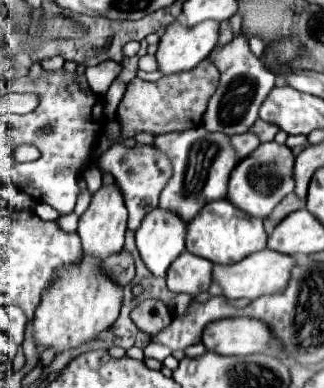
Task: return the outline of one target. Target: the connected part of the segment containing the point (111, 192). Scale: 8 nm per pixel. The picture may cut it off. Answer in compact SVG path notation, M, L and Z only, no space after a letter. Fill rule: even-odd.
M117 185L101 187L93 195L89 209L79 219L77 233L79 233L81 243L83 243L83 253L93 257L93 259L99 259L99 261L103 261L103 259L107 259L111 255L117 255L123 249L125 229L127 229L127 211L125 211L121 191L117 189Z

